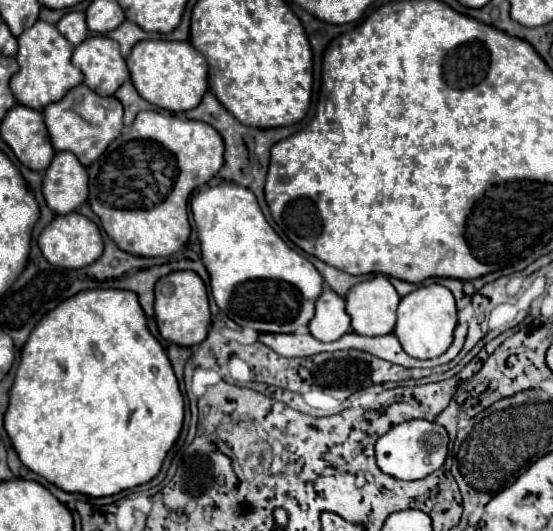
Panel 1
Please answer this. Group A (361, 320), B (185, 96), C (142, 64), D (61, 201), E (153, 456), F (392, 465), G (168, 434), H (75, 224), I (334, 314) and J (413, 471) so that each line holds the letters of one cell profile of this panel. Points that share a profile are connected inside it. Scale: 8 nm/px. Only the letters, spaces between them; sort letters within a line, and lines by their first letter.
A
B C
D
E G
F J
H
I

